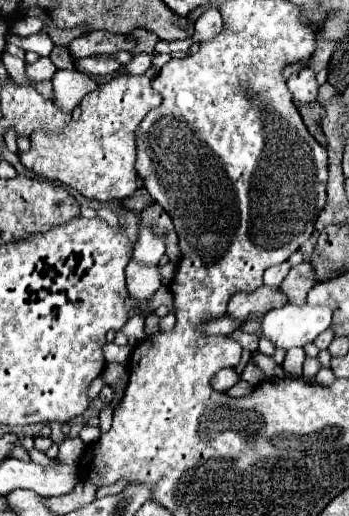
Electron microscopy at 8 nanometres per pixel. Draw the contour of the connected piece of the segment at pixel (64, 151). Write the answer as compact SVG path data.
M123 75L121 79L111 79L109 83L103 83L97 91L83 97L79 109L79 119L71 119L67 127L59 131L35 131L31 139L31 149L27 153L21 153L19 159L25 169L33 171L35 175L51 181L59 181L75 191L79 191L87 199L95 201L119 201L125 197L131 197L137 191L137 171L135 171L135 129L147 115L147 111L159 107L161 95L151 87L151 79L145 75Z

